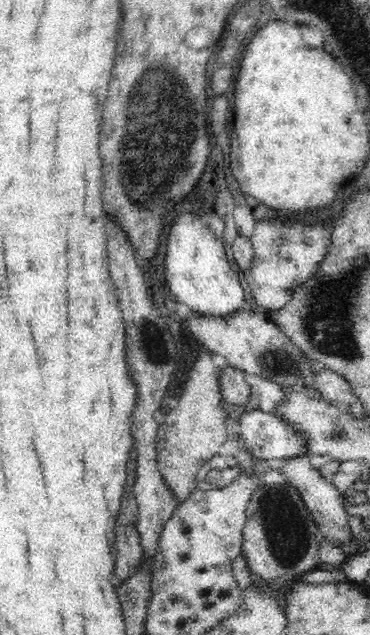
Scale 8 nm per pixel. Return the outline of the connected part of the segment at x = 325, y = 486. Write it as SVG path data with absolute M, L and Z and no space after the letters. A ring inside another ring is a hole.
M308 455L286 459L286 463L280 468L280 471L284 473L286 483L292 484L300 493L308 512L317 523L322 537L333 541L336 546L346 547L350 543L350 539L352 539L352 533L350 533L350 525L348 525L350 517L348 517L346 509L344 509L345 497L342 497L339 489L331 481L324 481L319 470L310 464Z

